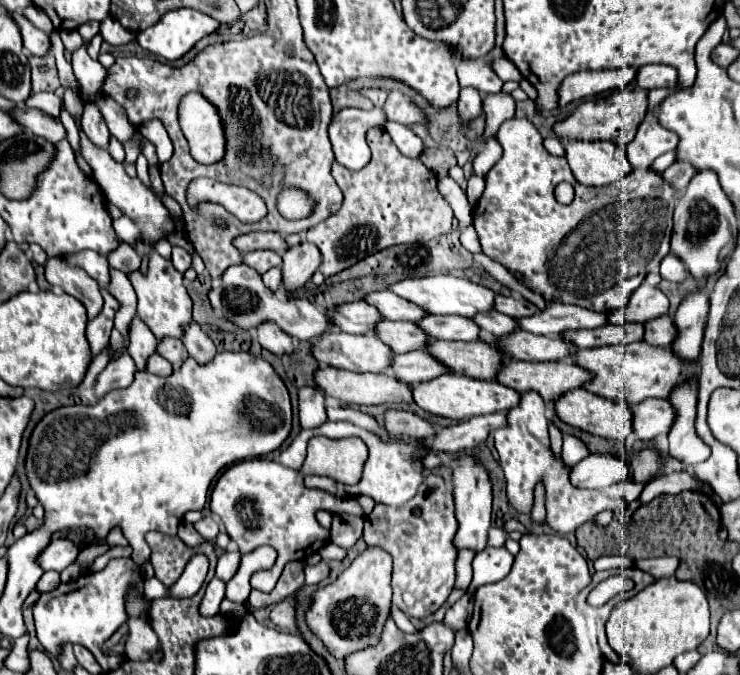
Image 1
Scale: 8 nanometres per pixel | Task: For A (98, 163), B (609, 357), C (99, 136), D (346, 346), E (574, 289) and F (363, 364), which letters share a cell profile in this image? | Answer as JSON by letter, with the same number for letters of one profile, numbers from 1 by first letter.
{"A":1,"B":2,"C":3,"D":4,"E":5,"F":4}

